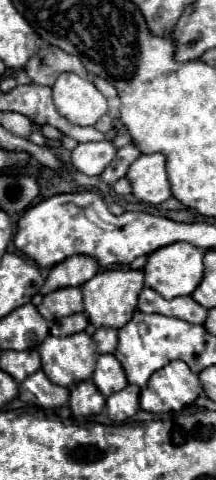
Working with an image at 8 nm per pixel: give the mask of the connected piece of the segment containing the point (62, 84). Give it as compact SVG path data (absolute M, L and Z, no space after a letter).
M63 73L53 85L53 103L69 123L87 127L95 125L107 113L107 99L99 93L91 79L75 73Z

